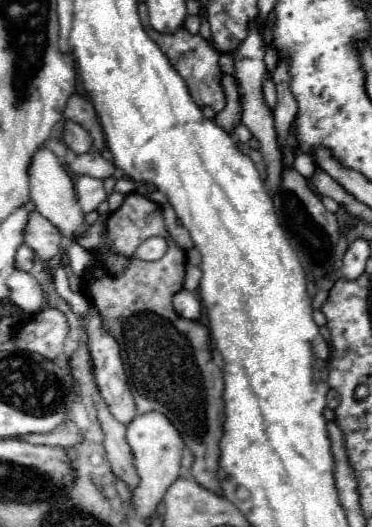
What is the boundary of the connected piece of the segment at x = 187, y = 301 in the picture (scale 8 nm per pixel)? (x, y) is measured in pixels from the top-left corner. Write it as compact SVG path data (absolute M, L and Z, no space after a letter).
M179 290L175 296L173 296L173 306L177 310L177 314L181 318L187 318L187 320L197 320L201 316L201 300L195 292L189 292L189 290Z

